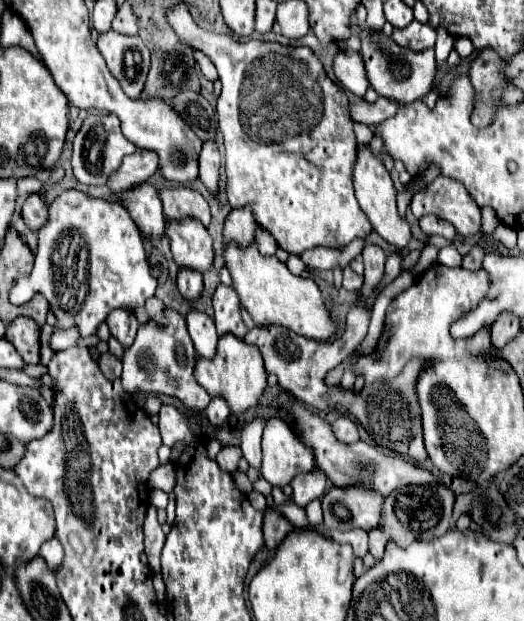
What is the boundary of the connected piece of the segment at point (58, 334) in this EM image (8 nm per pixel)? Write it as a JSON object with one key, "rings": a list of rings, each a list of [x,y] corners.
{"rings":[[[55,327],[51,339],[49,339],[49,345],[53,351],[65,351],[69,347],[77,347],[77,345],[83,345],[83,337],[79,335],[77,327],[69,327],[69,329],[61,329],[61,327]]]}

